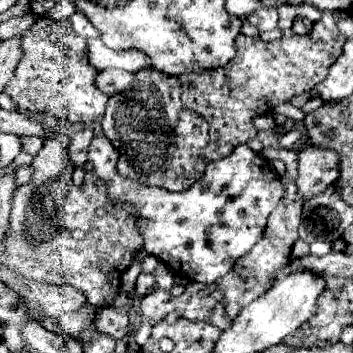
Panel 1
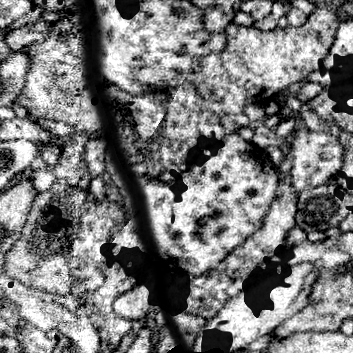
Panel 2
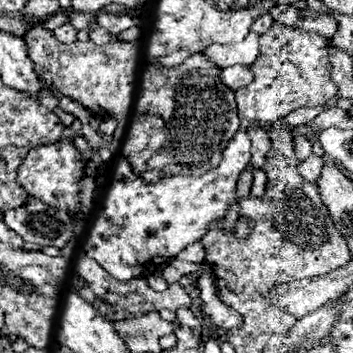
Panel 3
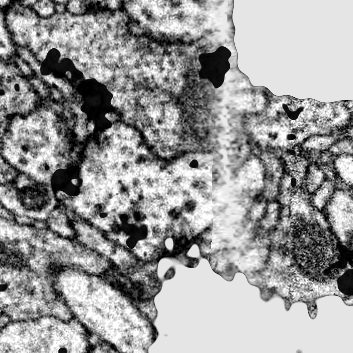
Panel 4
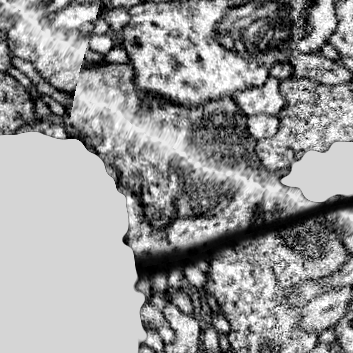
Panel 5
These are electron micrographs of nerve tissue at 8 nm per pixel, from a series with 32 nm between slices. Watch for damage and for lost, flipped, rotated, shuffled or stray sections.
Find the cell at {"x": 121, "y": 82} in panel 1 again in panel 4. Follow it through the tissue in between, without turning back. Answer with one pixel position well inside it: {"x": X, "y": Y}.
{"x": 245, "y": 102}

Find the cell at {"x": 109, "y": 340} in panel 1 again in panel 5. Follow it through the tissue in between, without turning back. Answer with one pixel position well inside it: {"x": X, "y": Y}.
{"x": 292, "y": 244}

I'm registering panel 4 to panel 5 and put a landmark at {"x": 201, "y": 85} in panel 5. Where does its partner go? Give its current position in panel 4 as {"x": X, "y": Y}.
{"x": 199, "y": 21}

